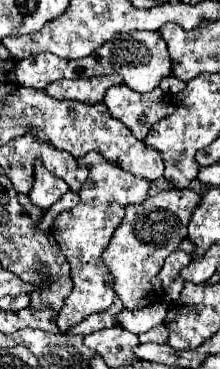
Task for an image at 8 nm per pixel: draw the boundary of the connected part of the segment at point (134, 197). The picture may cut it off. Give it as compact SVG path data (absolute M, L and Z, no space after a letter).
M88 152L84 158L78 160L82 166L90 168L88 186L80 188L80 202L62 214L56 216L52 224L52 236L56 238L62 254L66 256L72 272L74 288L64 298L64 306L58 314L58 328L62 332L70 330L78 322L82 322L86 316L94 312L104 312L110 308L114 300L114 278L110 276L106 264L102 262L102 252L108 246L114 230L124 218L126 204L142 202L148 196L150 182L136 178L128 174L126 170L118 168L116 164L110 164L106 160L100 160L98 152Z

